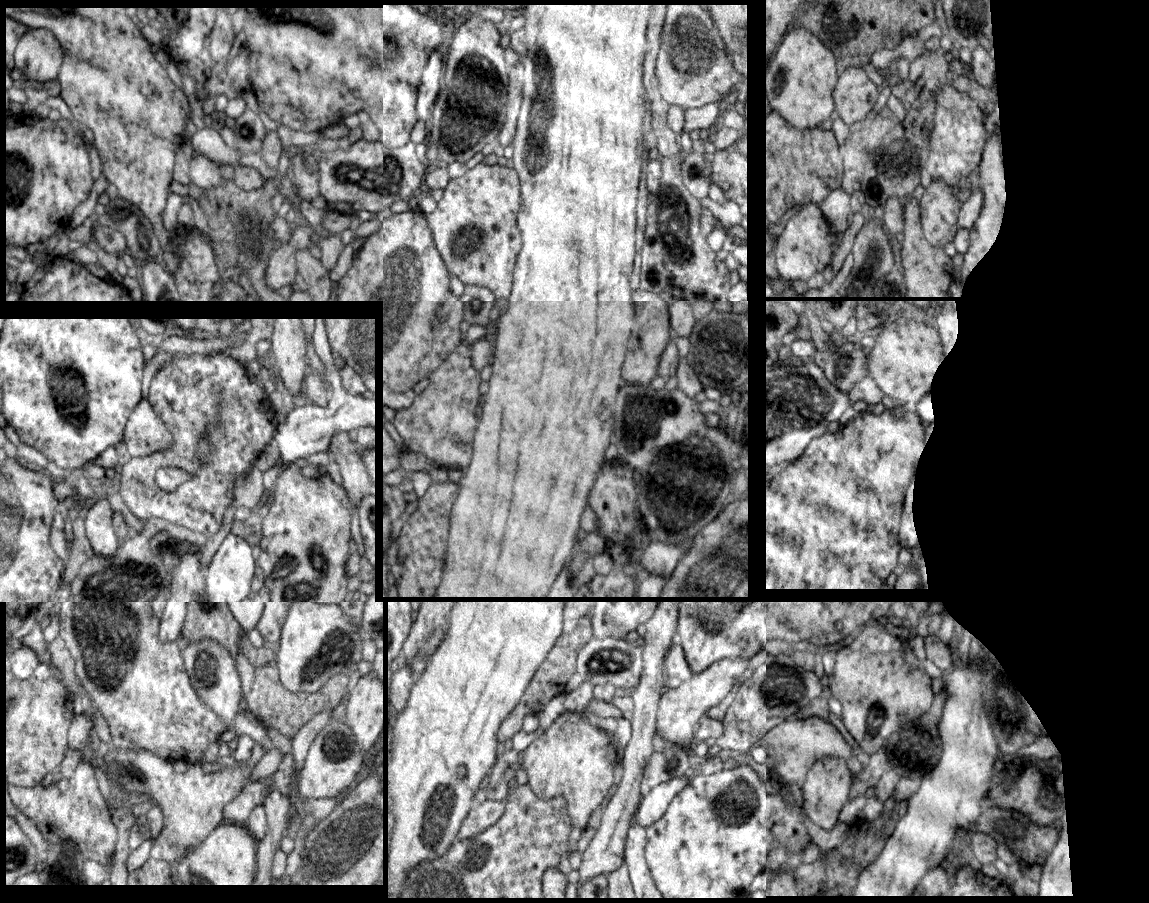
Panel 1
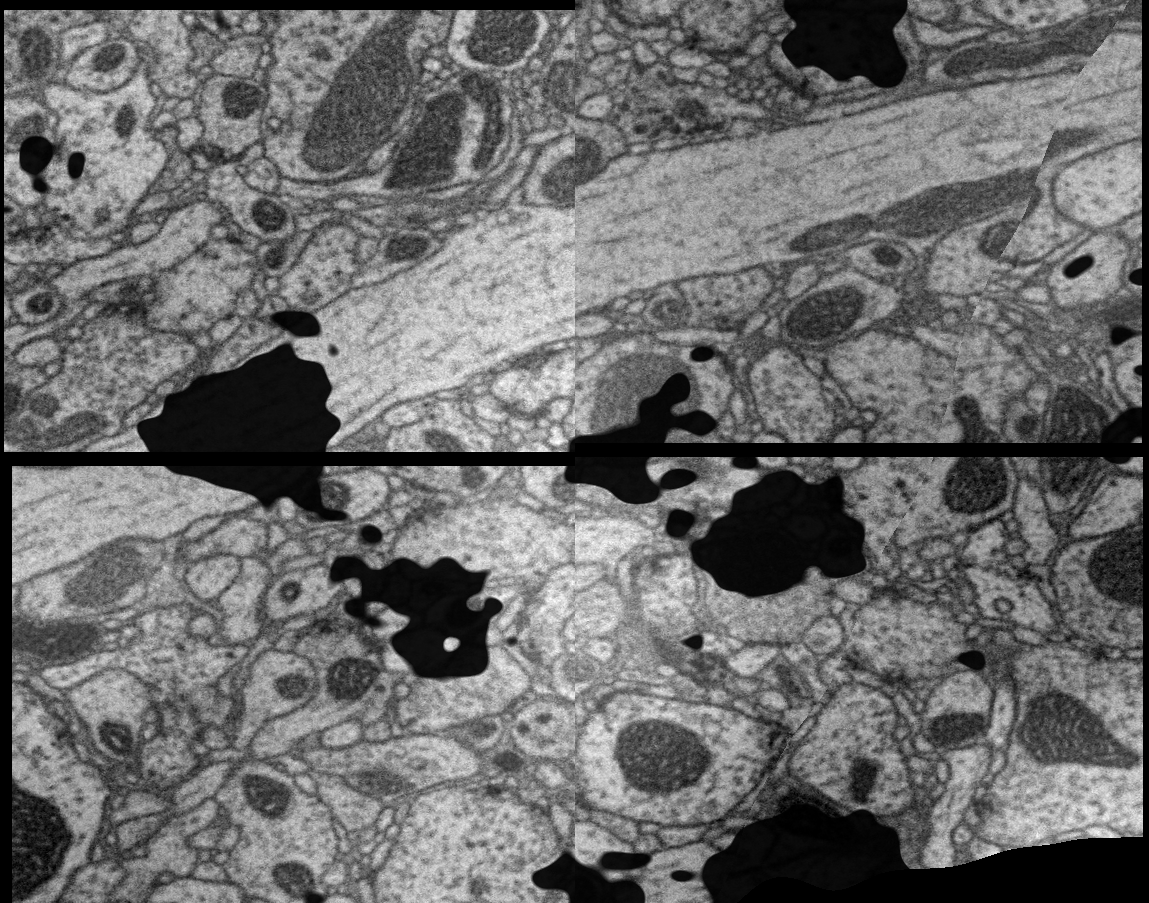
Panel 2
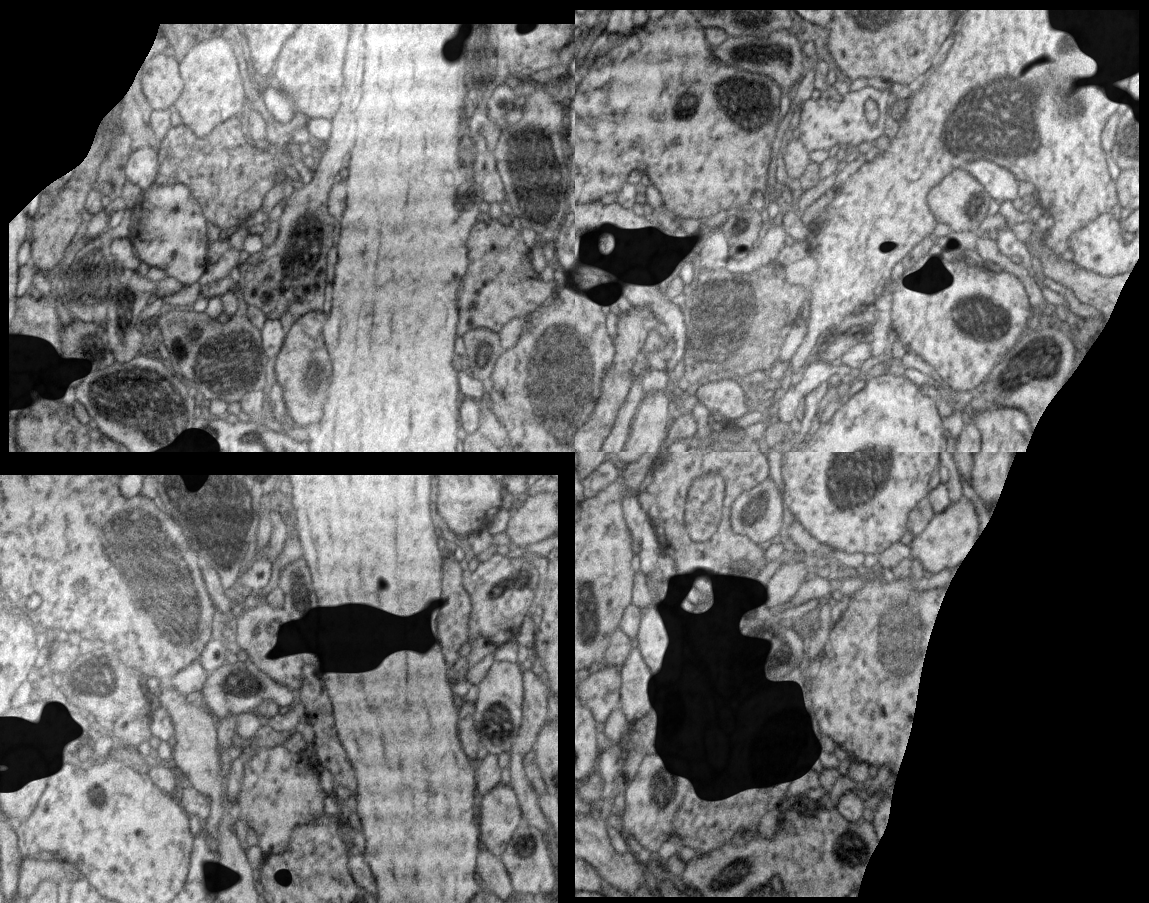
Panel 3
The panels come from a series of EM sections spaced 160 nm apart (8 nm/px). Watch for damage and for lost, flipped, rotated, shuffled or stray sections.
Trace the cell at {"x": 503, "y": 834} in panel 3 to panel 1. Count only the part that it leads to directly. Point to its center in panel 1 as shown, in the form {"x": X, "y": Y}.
{"x": 366, "y": 709}

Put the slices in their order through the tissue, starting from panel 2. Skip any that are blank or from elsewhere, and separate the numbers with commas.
2, 3, 1

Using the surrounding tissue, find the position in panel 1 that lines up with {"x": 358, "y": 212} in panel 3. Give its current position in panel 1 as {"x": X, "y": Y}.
{"x": 625, "y": 192}

